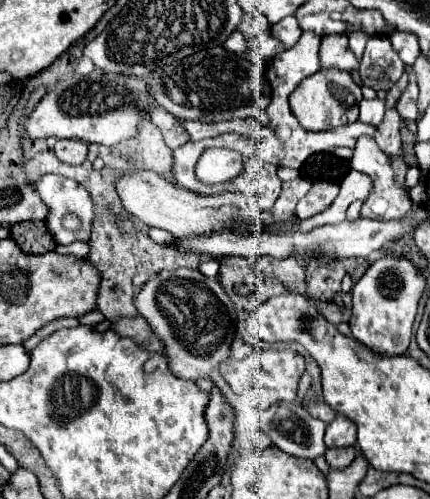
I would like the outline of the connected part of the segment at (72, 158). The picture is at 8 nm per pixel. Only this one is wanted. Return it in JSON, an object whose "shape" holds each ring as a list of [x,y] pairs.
{"shape":[[[60,139],[54,145],[54,153],[60,161],[64,161],[68,165],[80,165],[80,163],[84,163],[84,159],[88,155],[88,143],[78,141],[78,139]]]}

